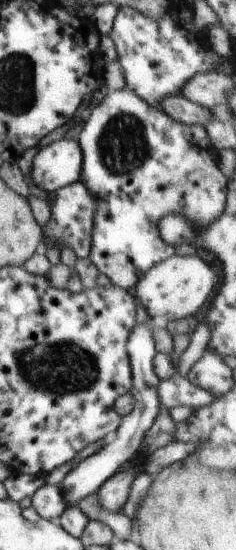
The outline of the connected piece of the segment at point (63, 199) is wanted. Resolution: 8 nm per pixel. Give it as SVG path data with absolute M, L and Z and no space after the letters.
M82 180L65 186L56 192L51 192L52 198L51 217L46 227L42 227L44 232L43 244L52 243L61 248L60 242L68 242L77 257L86 258L91 251L91 238L93 233L94 213L96 212L96 201L94 195L84 186Z

